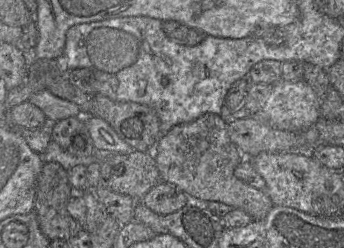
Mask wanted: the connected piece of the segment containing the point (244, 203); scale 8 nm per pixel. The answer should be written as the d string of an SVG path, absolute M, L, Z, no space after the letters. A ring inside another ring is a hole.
M206 113L191 122L174 126L160 136L153 149L153 155L161 181L177 187L195 202L222 202L233 209L245 211L254 220L264 220L274 206L266 191L252 187L235 176L235 168L246 157L231 141L227 130L227 123L218 114Z

